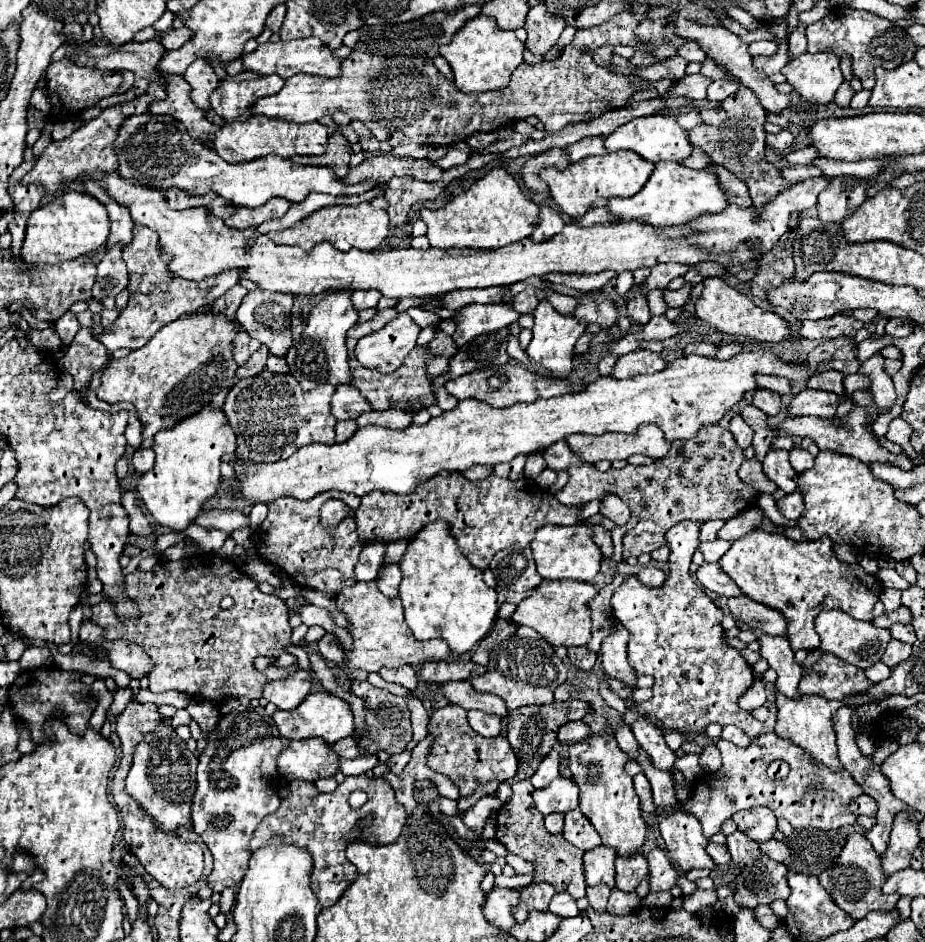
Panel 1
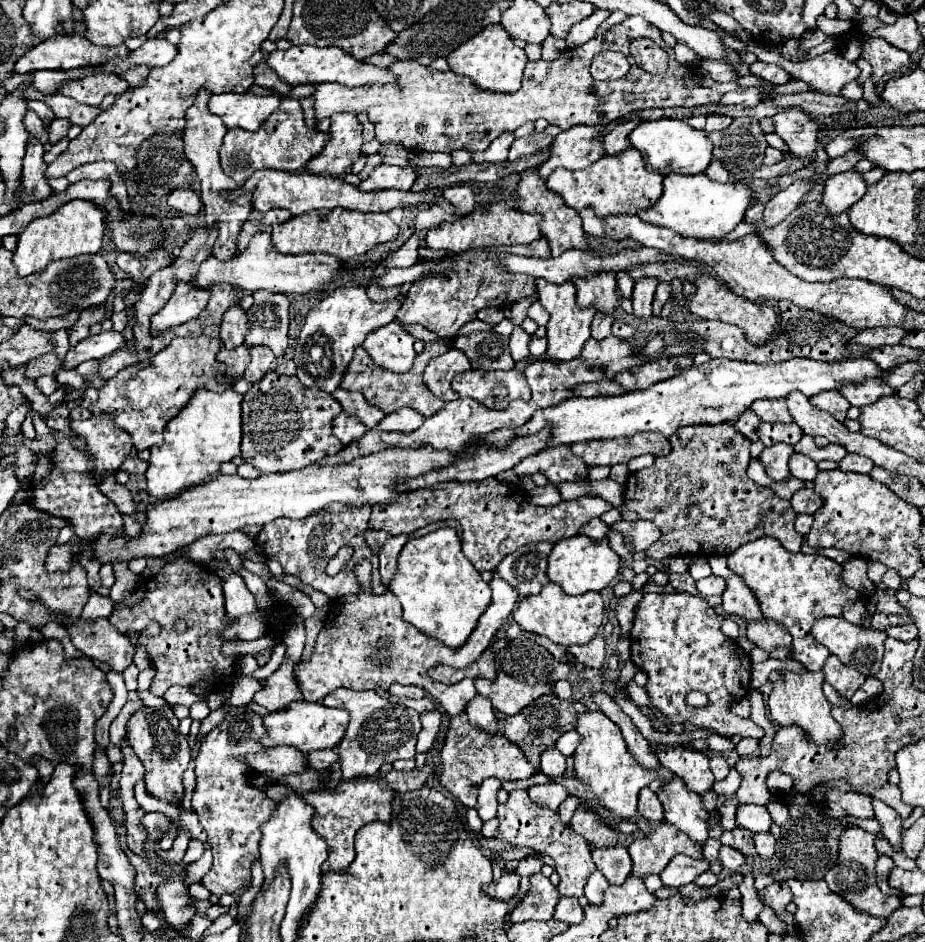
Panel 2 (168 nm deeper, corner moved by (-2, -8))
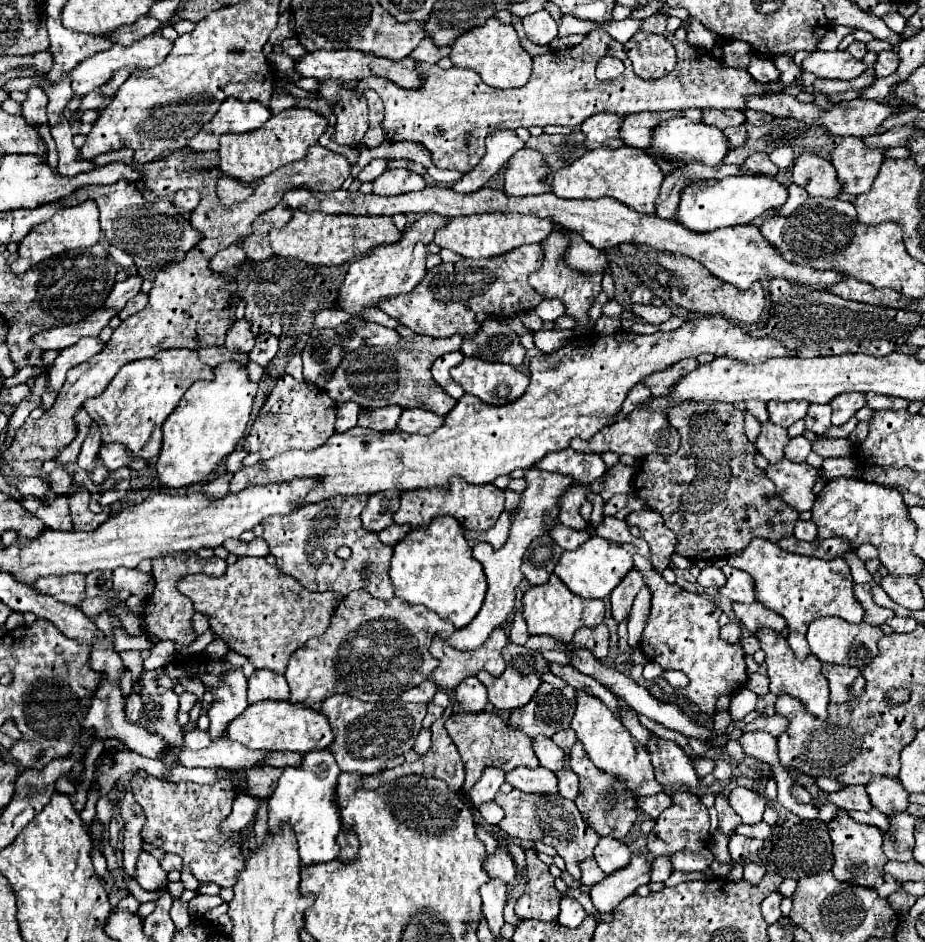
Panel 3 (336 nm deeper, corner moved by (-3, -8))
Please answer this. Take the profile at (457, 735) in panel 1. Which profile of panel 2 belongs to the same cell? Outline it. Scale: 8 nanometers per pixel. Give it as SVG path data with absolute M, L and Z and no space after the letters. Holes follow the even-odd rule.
M465 713L451 719L447 739L445 739L445 747L441 751L441 777L439 777L439 781L463 805L475 807L479 787L489 777L497 777L501 781L519 781L519 779L533 777L537 771L539 769L535 769L525 759L521 749L515 743L507 741L503 735L487 735L483 731L477 731L467 721Z

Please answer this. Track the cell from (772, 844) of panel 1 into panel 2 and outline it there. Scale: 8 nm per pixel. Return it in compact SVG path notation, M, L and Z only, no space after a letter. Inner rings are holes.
M757 833L753 835L755 849L763 859L771 859L775 855L775 837L771 833Z

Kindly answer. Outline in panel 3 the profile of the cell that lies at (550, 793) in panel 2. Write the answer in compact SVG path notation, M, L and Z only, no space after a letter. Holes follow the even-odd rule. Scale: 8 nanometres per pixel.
M544 767L514 769L506 773L506 781L524 793L556 793L556 775Z

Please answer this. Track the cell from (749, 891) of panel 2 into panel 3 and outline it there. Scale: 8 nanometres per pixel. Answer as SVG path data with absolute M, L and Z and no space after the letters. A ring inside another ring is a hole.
M746 863L744 865L744 879L746 881L750 881L752 885L756 885L762 877L764 877L764 867L760 867L760 865L756 865L756 863Z

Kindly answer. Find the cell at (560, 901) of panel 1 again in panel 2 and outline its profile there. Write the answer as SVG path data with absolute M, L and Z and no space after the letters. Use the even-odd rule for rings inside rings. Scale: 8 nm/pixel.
M561 897L559 903L557 903L557 907L555 907L553 919L565 921L569 925L575 925L575 923L583 921L583 909L579 907L579 903L577 903L575 897Z

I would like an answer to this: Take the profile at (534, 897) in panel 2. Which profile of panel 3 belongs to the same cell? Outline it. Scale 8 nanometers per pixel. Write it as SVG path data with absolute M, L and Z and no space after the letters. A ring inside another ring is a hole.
M526 851L526 887L524 893L516 901L516 915L520 921L524 919L540 919L540 921L556 921L560 913L562 895L554 887L554 877L548 871L536 851Z

